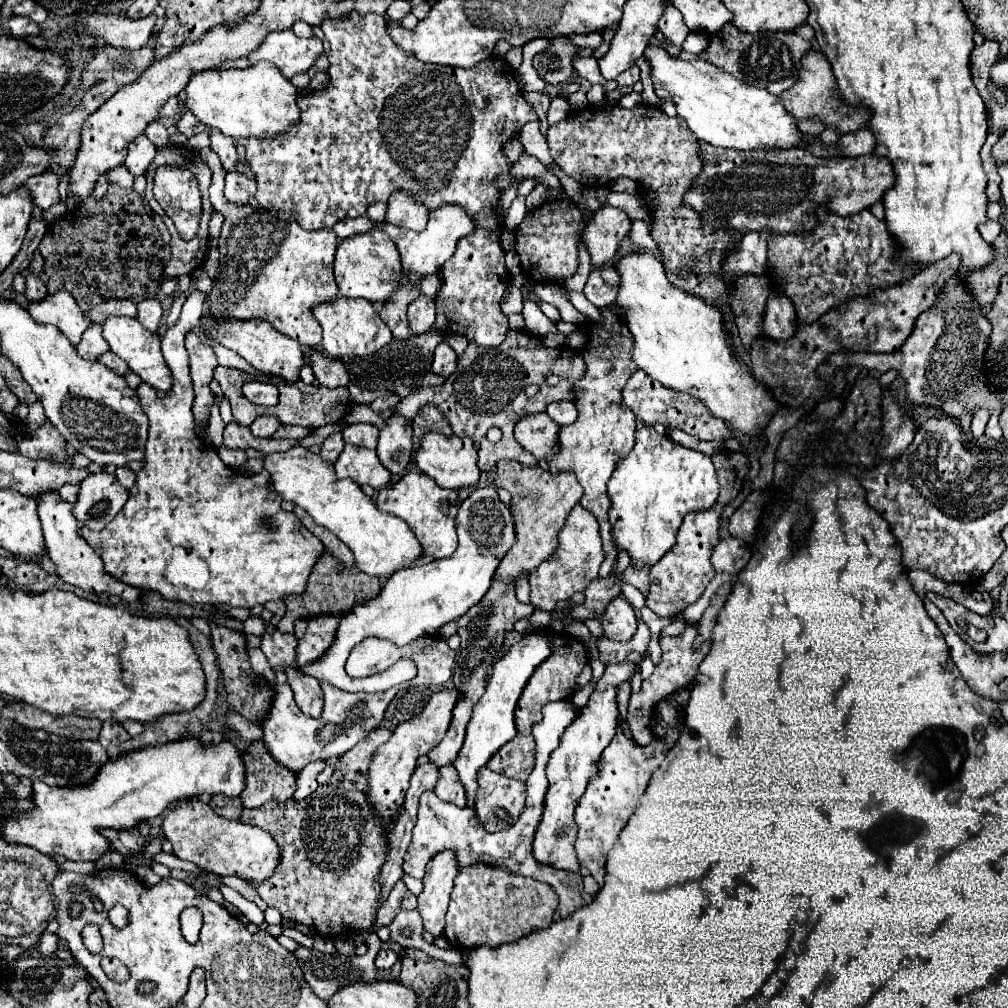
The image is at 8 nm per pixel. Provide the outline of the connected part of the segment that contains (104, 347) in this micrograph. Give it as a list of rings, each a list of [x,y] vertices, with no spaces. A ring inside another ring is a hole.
[[[90,325],[84,331],[80,343],[76,345],[76,351],[78,351],[80,357],[90,359],[90,361],[96,361],[98,355],[106,353],[108,351],[108,343],[102,337],[102,327],[100,325]]]

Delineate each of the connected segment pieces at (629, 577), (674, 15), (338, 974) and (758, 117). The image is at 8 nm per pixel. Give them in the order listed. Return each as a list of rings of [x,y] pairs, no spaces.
[[[628,567],[628,569],[624,571],[622,579],[624,579],[626,583],[634,585],[644,597],[648,595],[648,585],[650,585],[650,581],[648,581],[648,569],[632,569],[632,567]]]
[[[670,5],[670,9],[666,9],[666,13],[662,15],[660,31],[662,31],[664,39],[670,41],[674,47],[680,47],[684,43],[684,39],[688,37],[688,33],[690,33],[690,29],[686,27],[680,11],[674,5]]]
[[[372,933],[372,943],[368,943],[368,953],[362,957],[324,953],[324,963],[304,963],[308,965],[304,969],[304,973],[308,975],[306,981],[312,987],[312,991],[324,1001],[330,1001],[330,997],[346,985],[378,981],[374,959],[380,949],[382,949],[382,941],[378,939],[376,933]]]
[[[648,45],[644,51],[644,57],[650,61],[652,65],[652,79],[654,79],[654,89],[656,95],[662,97],[670,97],[676,103],[678,109],[678,117],[682,117],[690,131],[700,139],[706,141],[714,147],[724,147],[724,149],[736,149],[736,151],[754,151],[754,149],[794,149],[800,147],[804,143],[798,127],[796,127],[796,119],[784,109],[782,101],[778,95],[772,95],[768,89],[756,87],[756,85],[748,85],[728,73],[724,73],[722,69],[708,65],[706,61],[682,61],[680,57],[670,57],[662,47],[658,45]]]

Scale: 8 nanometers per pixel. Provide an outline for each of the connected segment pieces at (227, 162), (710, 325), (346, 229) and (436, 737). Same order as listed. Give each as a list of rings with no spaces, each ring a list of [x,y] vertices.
[[[208,129],[208,135],[210,135],[210,149],[214,153],[218,153],[218,157],[222,161],[222,167],[226,171],[234,171],[234,165],[238,161],[238,153],[236,153],[236,147],[234,147],[232,139],[224,137],[218,129]]]
[[[628,253],[620,257],[618,261],[614,261],[614,269],[620,275],[620,289],[618,289],[614,305],[624,313],[626,327],[630,329],[634,337],[634,347],[632,347],[634,363],[640,369],[644,369],[652,379],[660,381],[664,387],[700,397],[700,401],[704,401],[704,405],[716,417],[730,423],[730,427],[746,435],[762,433],[770,417],[776,413],[776,401],[770,395],[770,391],[748,373],[748,367],[740,359],[736,359],[734,349],[728,347],[728,335],[726,335],[720,311],[676,289],[666,279],[662,263],[652,253]]]
[[[362,215],[362,217],[356,217],[356,219],[338,221],[332,229],[338,233],[340,239],[346,239],[346,237],[354,237],[358,233],[368,233],[368,231],[376,229],[376,223],[372,219],[368,219],[366,215]]]
[[[444,689],[444,691],[432,693],[424,711],[416,715],[414,719],[400,723],[394,735],[390,737],[390,741],[380,745],[380,749],[374,753],[374,759],[370,763],[370,773],[368,773],[370,789],[366,791],[366,795],[368,795],[368,803],[384,819],[384,823],[388,823],[392,817],[400,813],[404,795],[410,785],[410,777],[416,769],[416,759],[432,751],[444,739],[452,721],[452,709],[458,703],[458,699],[460,699],[460,693],[456,689]]]

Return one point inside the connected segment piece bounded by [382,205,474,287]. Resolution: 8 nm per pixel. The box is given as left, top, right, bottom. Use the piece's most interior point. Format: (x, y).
(423, 252)

